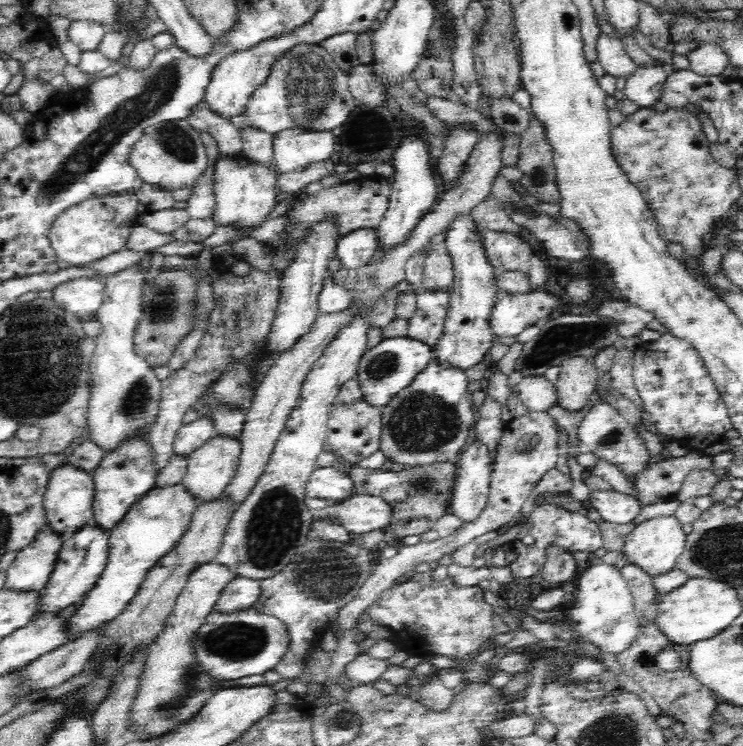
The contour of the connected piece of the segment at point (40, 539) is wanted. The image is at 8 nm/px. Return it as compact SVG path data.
M44 527L34 542L19 552L8 565L3 588L19 595L40 593L54 570L63 541L50 531L50 527Z

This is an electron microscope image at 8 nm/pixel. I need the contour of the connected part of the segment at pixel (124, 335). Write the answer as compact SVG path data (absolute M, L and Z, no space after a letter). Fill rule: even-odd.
M138 270L122 271L114 275L105 284L105 298L103 305L98 309L97 320L101 323L101 333L96 340L97 347L91 360L91 398L89 401L89 413L86 422L86 438L94 446L98 447L102 454L107 457L120 451L126 443L133 443L138 439L146 442L151 428L157 423L162 405L162 381L154 373L154 367L135 352L133 336L136 326L142 316L140 308L140 290L143 276Z

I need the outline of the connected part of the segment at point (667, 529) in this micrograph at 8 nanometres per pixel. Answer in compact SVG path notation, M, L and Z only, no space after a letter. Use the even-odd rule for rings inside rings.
M675 514L654 516L654 518L635 525L627 536L622 550L628 561L641 564L644 570L654 575L677 566L677 560L683 552L685 540L686 534L682 529L682 522Z

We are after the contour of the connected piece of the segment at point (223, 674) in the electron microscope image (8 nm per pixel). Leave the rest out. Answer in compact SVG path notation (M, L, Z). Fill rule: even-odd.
M256 606L247 610L220 613L213 611L210 614L206 626L202 628L200 636L198 636L198 660L202 662L202 667L210 676L218 680L240 680L240 678L248 676L262 676L269 670L275 670L278 664L282 663L286 658L286 654L290 650L292 637L290 637L290 629L282 620L275 616L268 615L258 609Z

